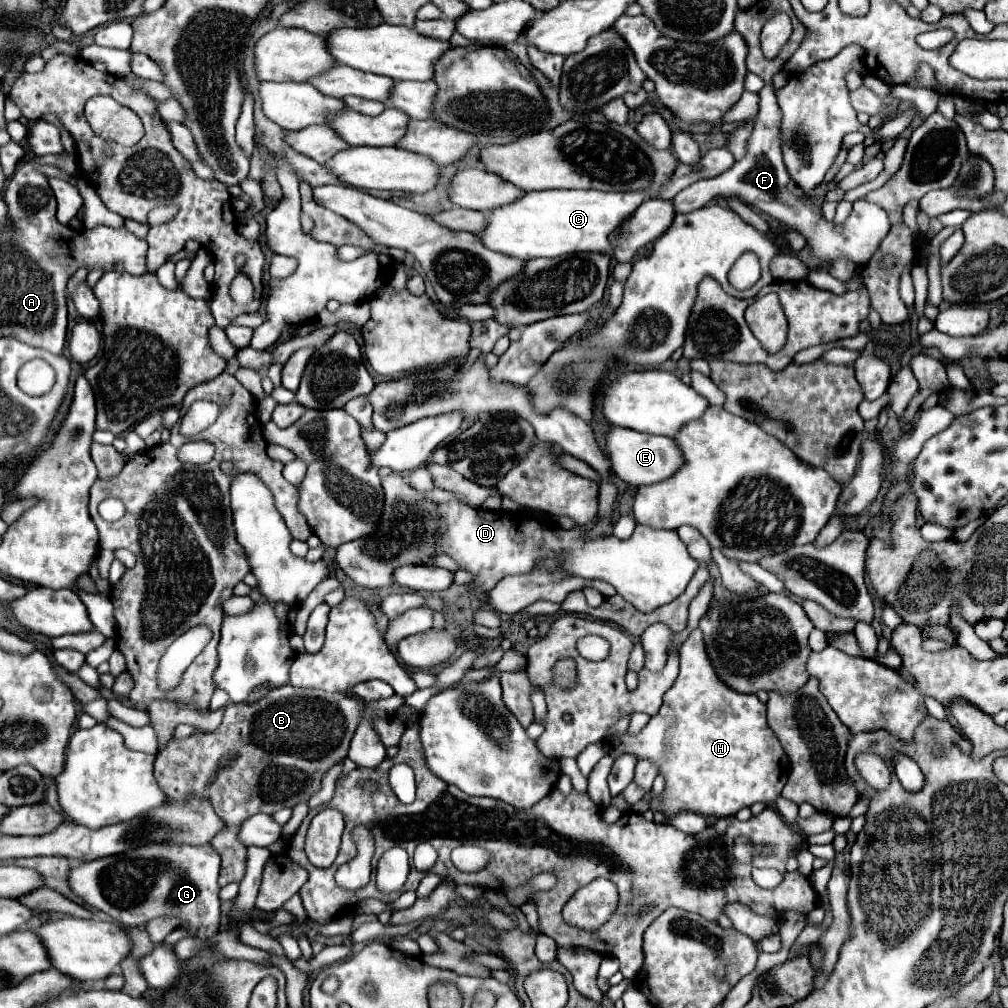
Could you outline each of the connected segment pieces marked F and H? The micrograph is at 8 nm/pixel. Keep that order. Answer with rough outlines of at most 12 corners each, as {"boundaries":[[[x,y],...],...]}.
{"boundaries":[[[765,83],[747,155],[673,199],[675,213],[735,195],[801,231],[819,261],[867,263],[889,233],[861,197],[837,233],[793,185]],[[701,629],[637,735],[665,777],[661,809],[773,805],[785,751],[757,695],[715,681]]]}

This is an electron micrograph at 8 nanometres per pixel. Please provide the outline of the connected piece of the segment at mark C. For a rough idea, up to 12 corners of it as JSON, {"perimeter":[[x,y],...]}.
{"perimeter":[[527,191],[485,213],[481,243],[529,261],[613,255],[641,191]]}

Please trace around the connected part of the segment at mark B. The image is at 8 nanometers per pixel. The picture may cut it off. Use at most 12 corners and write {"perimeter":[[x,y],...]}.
{"perimeter":[[281,685],[227,705],[155,757],[167,797],[207,797],[245,875],[237,825],[307,801],[347,757],[363,703]]}

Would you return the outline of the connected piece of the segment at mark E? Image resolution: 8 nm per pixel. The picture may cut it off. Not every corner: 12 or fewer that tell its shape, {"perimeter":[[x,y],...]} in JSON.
{"perimeter":[[611,427],[605,455],[625,483],[649,485],[681,465],[675,439]]}

